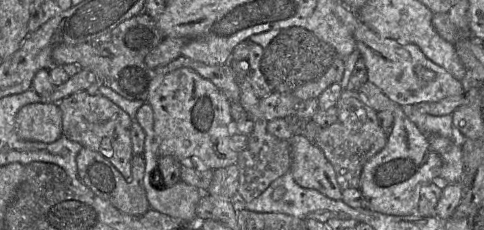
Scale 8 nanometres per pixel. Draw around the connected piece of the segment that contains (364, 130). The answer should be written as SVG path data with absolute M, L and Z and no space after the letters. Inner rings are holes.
M342 90L335 108L337 120L321 129L314 143L332 165L341 190L359 189L364 165L385 147L387 135L378 124L377 111L361 101L358 92Z

